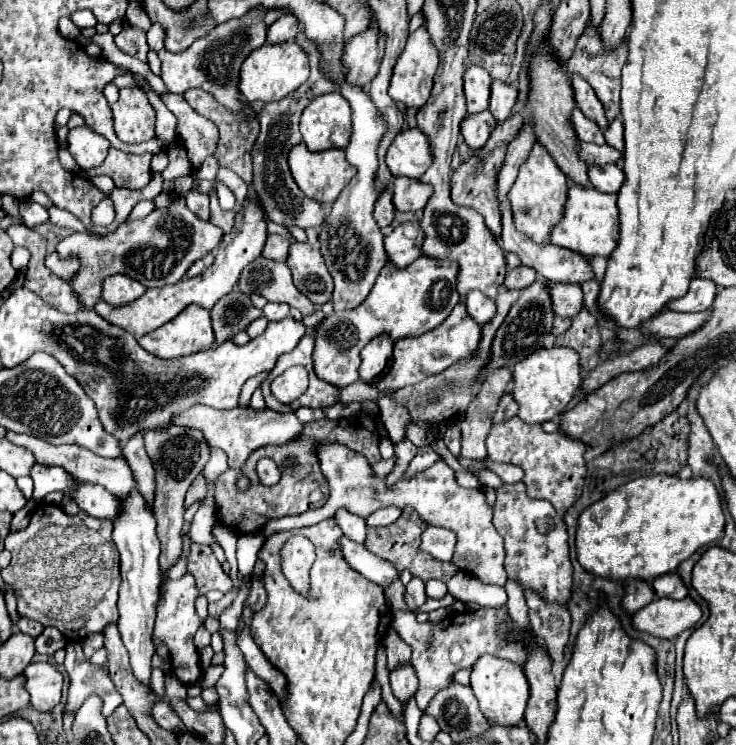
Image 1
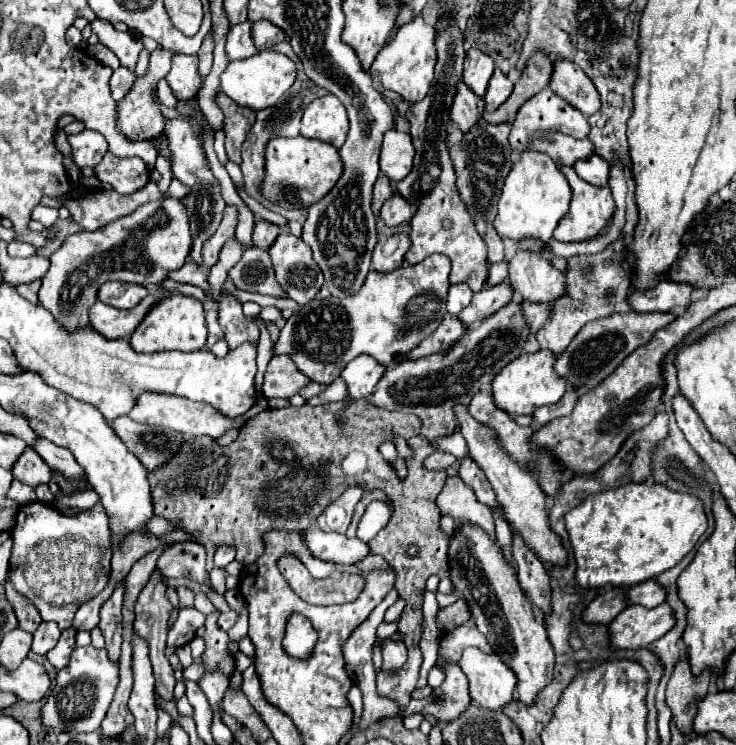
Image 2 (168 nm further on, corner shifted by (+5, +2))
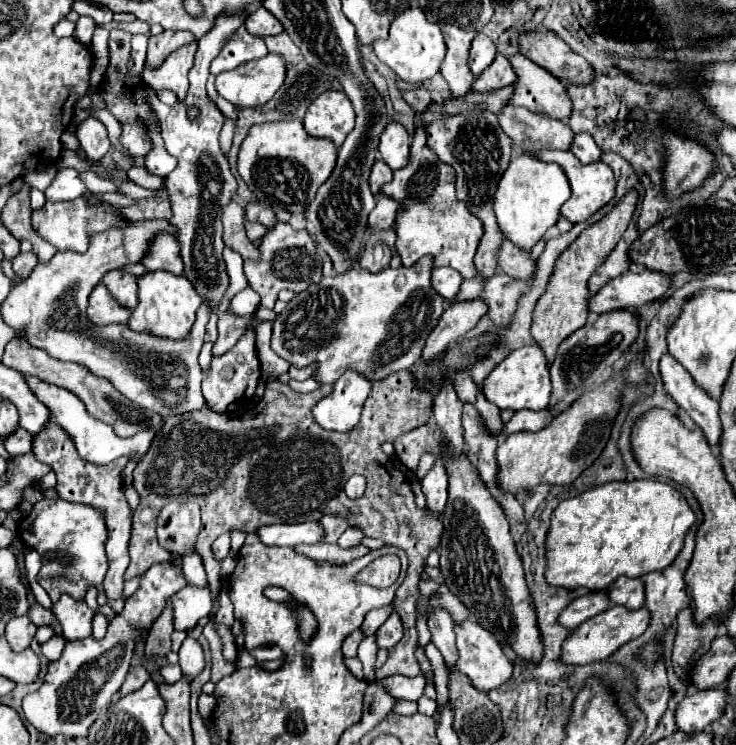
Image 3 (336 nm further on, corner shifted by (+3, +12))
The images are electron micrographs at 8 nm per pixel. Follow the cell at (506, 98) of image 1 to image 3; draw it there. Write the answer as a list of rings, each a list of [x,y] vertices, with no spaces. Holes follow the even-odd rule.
[[[497,54],[493,64],[487,66],[479,74],[479,78],[473,80],[471,88],[477,90],[477,92],[487,92],[487,90],[497,90],[497,88],[511,86],[513,80],[517,80],[517,76],[515,76],[509,60],[505,56],[501,56],[501,54]]]

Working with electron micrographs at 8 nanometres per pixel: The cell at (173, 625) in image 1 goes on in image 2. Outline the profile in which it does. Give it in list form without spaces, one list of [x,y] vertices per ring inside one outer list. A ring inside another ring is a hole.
[[[183,608],[175,626],[169,630],[167,646],[185,646],[195,638],[195,630],[203,626],[205,616],[199,614],[195,608]]]

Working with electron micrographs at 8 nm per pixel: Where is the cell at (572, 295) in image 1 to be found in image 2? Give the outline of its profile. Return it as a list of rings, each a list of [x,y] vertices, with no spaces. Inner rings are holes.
[[[517,252],[509,260],[509,280],[523,300],[535,304],[553,304],[565,294],[565,274],[539,254]]]

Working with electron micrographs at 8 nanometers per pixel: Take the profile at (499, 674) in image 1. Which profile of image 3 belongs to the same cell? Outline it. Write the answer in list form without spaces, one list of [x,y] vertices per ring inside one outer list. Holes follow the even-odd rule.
[[[469,618],[461,624],[455,624],[455,634],[457,634],[457,652],[459,652],[455,668],[461,674],[469,676],[469,680],[473,682],[473,686],[477,690],[487,692],[487,690],[499,688],[501,684],[505,684],[505,680],[509,680],[509,676],[513,672],[513,664],[507,660],[499,642],[495,640],[495,636],[487,628],[483,628],[481,624],[477,624]]]

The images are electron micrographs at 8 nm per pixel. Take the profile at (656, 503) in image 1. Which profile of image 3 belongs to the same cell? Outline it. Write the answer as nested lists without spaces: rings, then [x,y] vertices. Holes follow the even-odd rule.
[[[631,480],[631,482],[609,482],[591,488],[575,498],[561,502],[553,516],[545,542],[545,580],[549,586],[577,590],[585,588],[589,592],[599,592],[609,588],[619,576],[641,578],[649,572],[667,568],[677,552],[683,548],[683,538],[689,526],[695,522],[695,514],[685,502],[685,498],[669,484],[657,480]]]

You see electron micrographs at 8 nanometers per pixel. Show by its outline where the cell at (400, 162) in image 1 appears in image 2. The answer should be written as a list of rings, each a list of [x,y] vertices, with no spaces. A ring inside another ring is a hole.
[[[389,130],[383,136],[379,166],[381,166],[381,172],[393,184],[397,184],[401,178],[405,178],[411,172],[413,156],[415,156],[415,148],[413,148],[411,136],[407,132]]]

